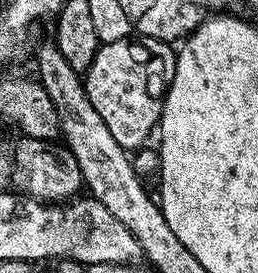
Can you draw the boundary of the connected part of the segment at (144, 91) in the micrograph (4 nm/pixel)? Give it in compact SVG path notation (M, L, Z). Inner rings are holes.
M127 39L99 44L92 63L86 68L84 84L88 100L120 148L127 151L140 148L149 139L150 132L159 128L162 103L174 78L175 60L175 50L165 41L146 44L138 39Z

